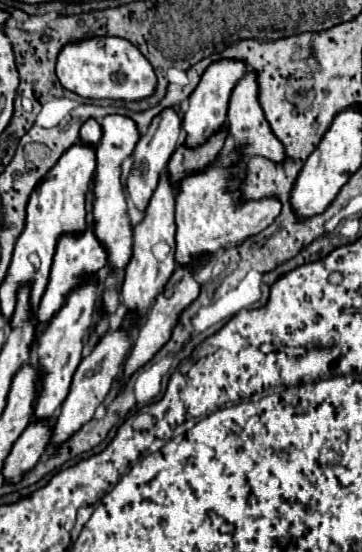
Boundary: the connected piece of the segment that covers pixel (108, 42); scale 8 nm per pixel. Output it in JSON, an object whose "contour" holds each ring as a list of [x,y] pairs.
{"contour":[[[90,37],[66,43],[56,61],[56,75],[64,89],[88,99],[136,101],[156,87],[156,75],[148,59],[124,37]]]}

